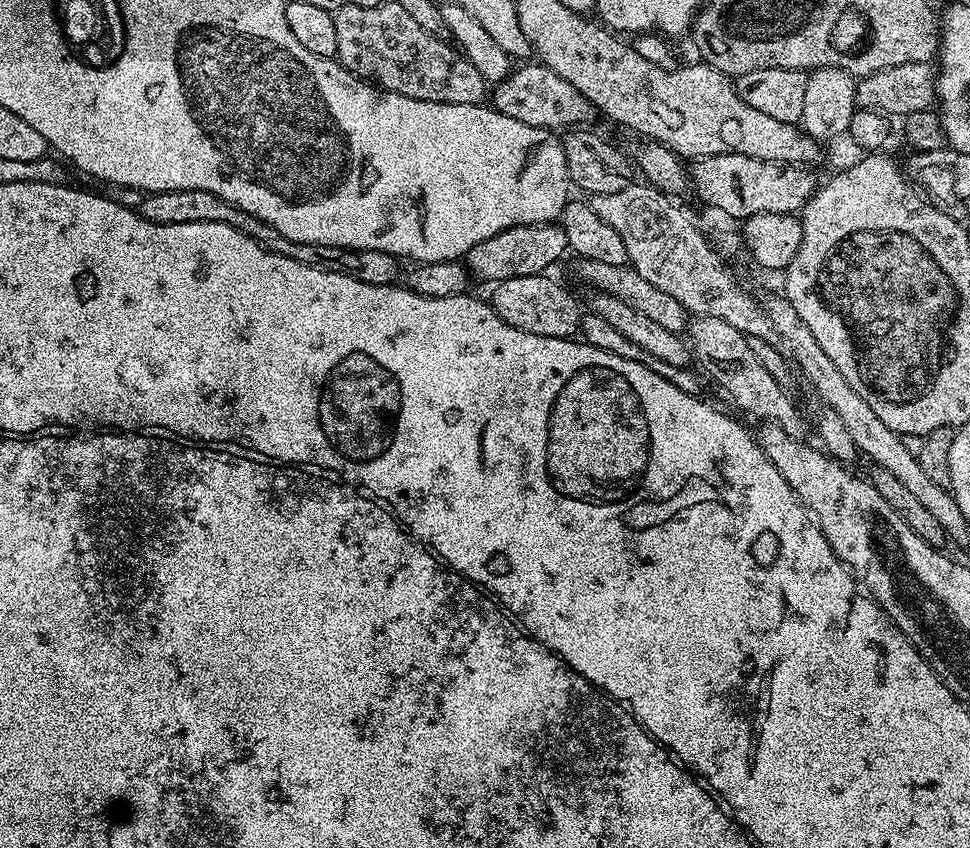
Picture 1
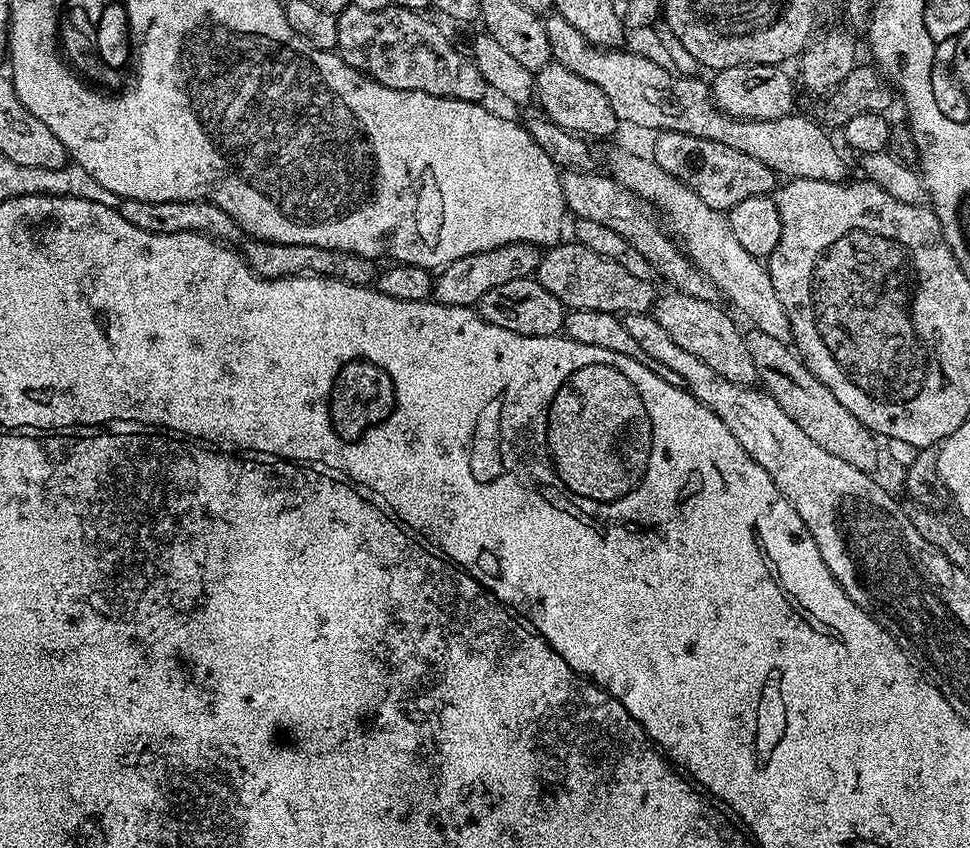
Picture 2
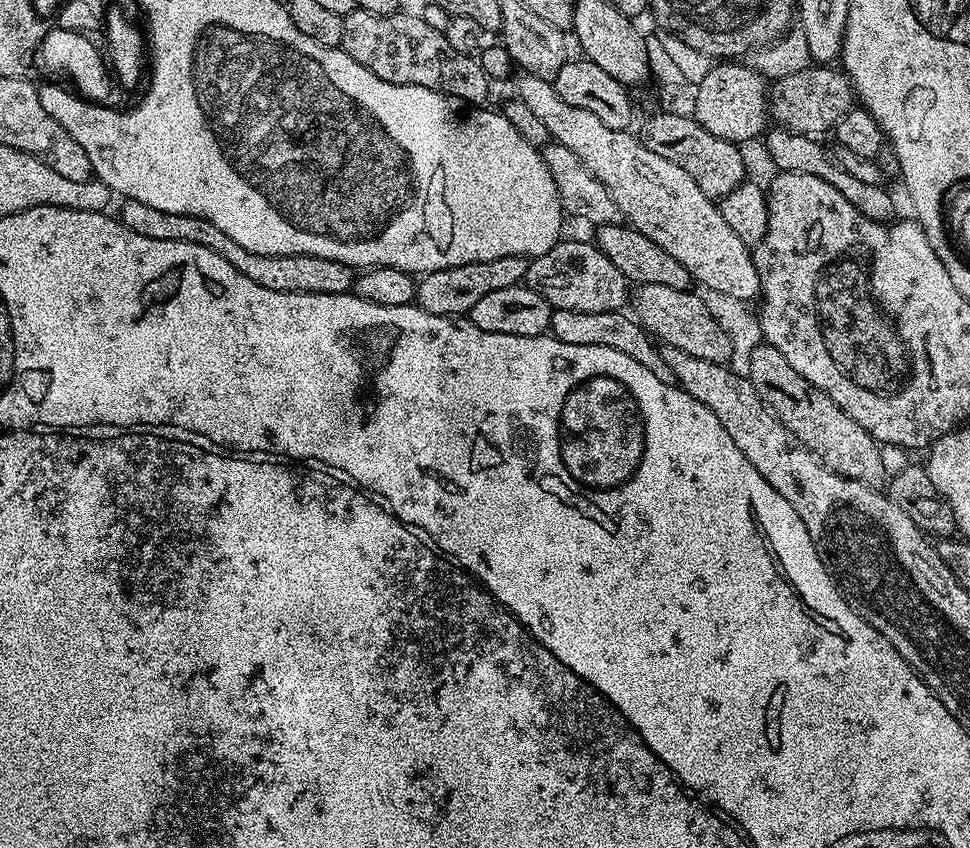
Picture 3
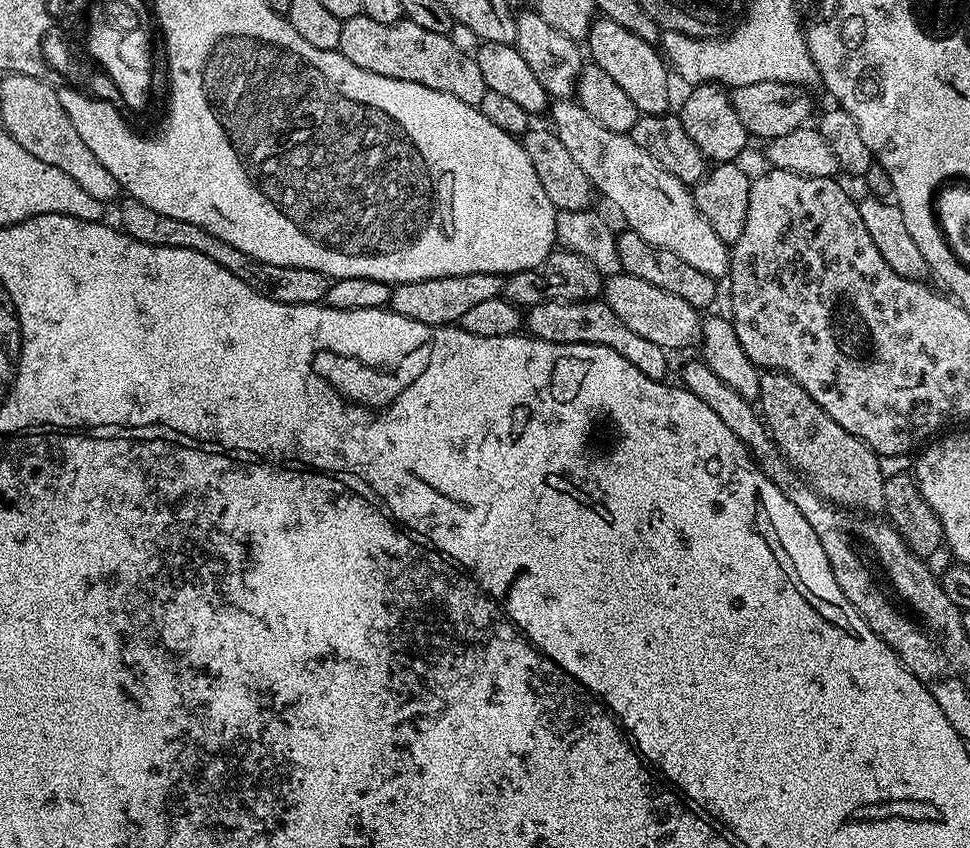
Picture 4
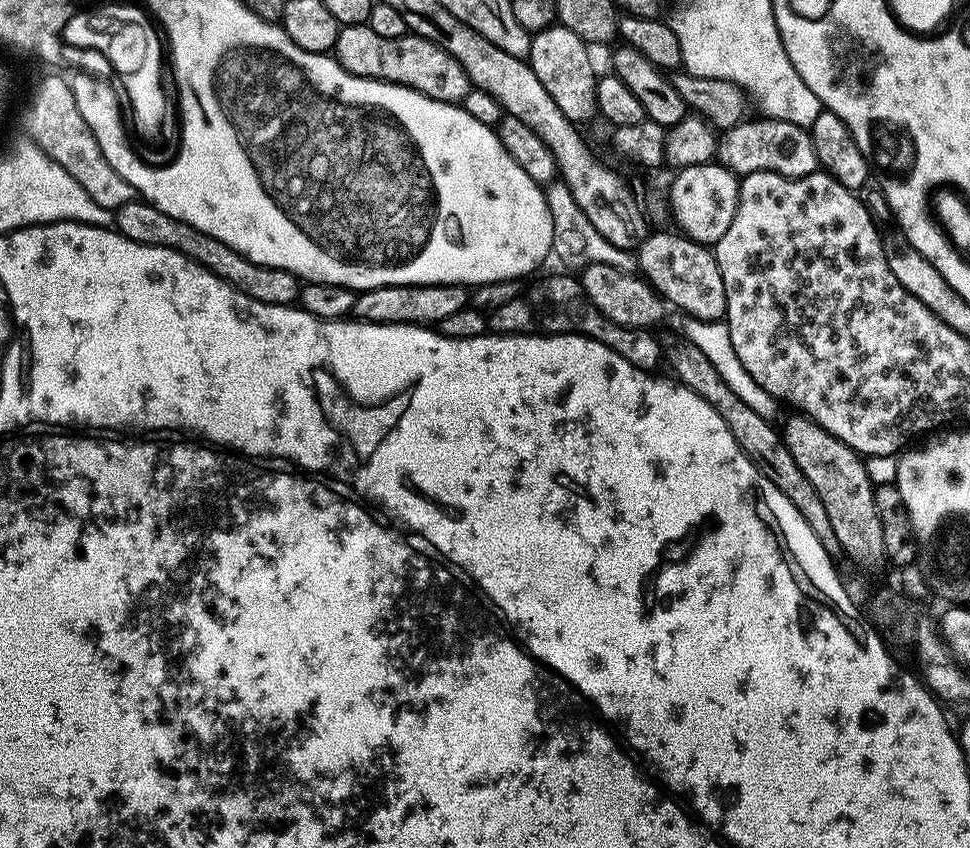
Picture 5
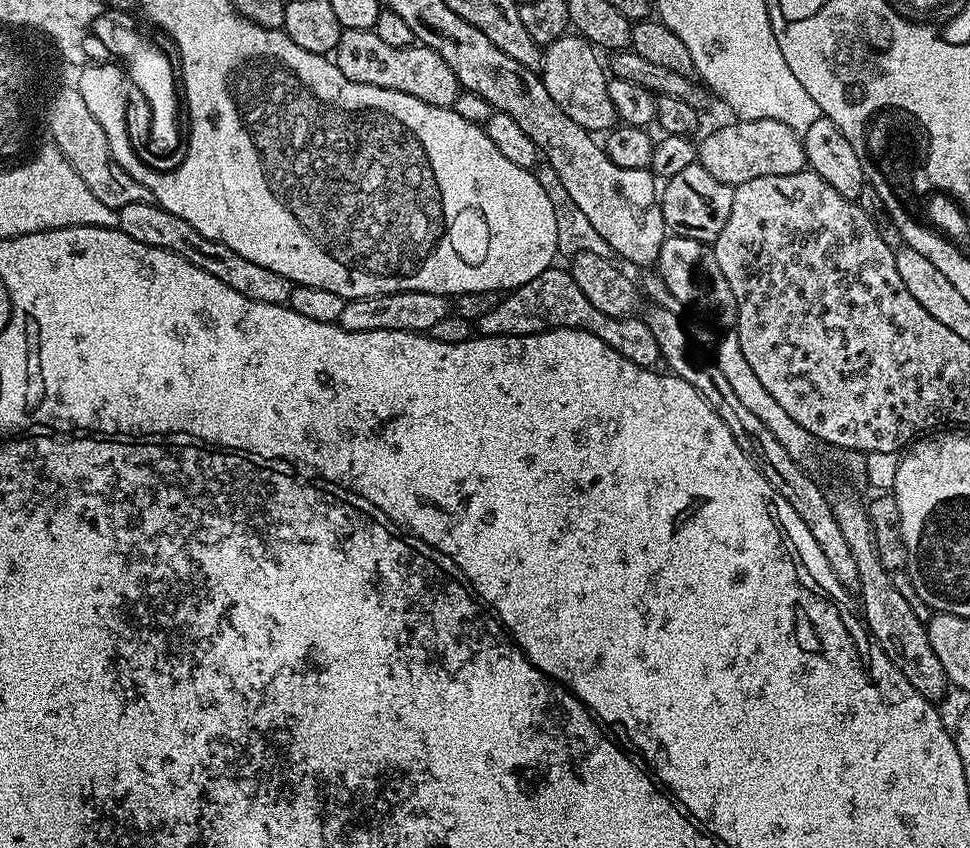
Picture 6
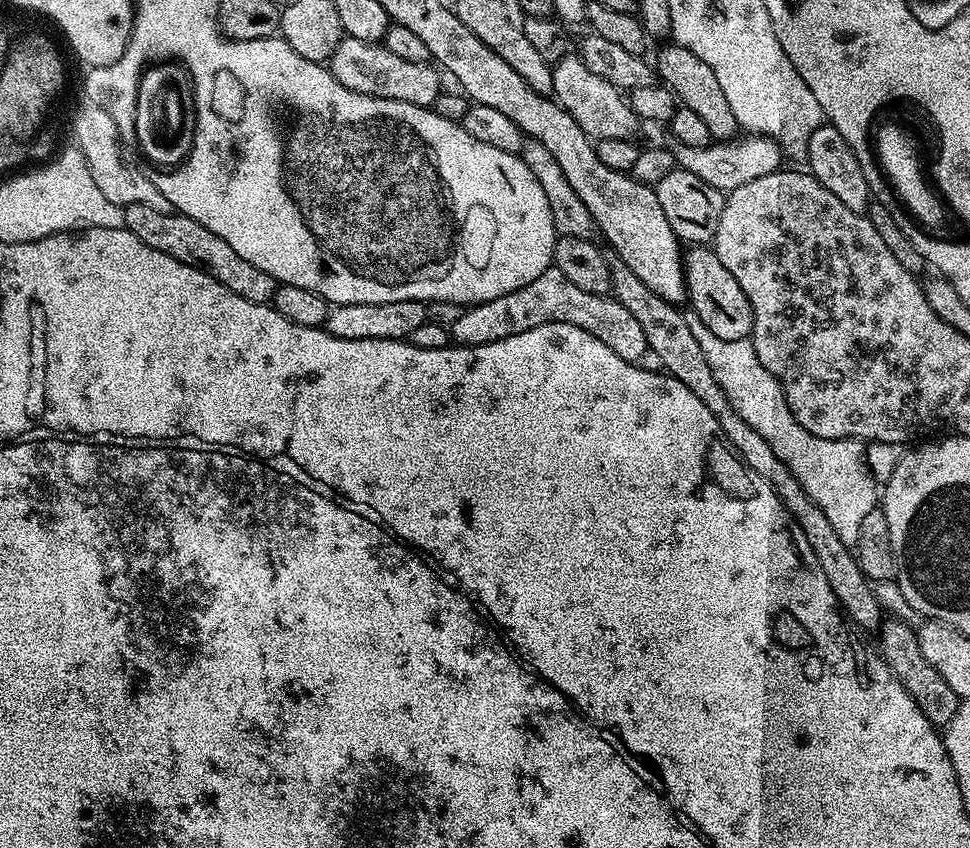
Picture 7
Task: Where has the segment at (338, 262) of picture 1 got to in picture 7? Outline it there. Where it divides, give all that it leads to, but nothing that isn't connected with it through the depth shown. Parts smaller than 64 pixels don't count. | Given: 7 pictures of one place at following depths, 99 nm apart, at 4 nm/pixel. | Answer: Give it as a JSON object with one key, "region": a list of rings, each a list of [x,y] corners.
{"region":[[[142,202],[125,204],[123,227],[130,230],[130,234],[134,234],[134,238],[146,242],[146,246],[150,246],[154,250],[162,250],[162,254],[170,254],[170,258],[178,258],[178,262],[186,262],[186,266],[194,266],[198,270],[210,274],[210,278],[222,282],[222,286],[226,286],[226,290],[234,290],[234,294],[246,298],[246,302],[267,304],[276,293],[278,281],[270,274],[266,274],[266,270],[258,270],[258,266],[246,262],[246,258],[240,257],[227,242],[222,242],[222,238],[218,238],[218,234],[210,234],[210,230],[206,230],[206,226],[202,226],[202,222],[194,222],[194,218],[183,216],[181,212],[173,210],[170,214],[162,214],[162,210],[153,210],[151,206],[142,206]]]}

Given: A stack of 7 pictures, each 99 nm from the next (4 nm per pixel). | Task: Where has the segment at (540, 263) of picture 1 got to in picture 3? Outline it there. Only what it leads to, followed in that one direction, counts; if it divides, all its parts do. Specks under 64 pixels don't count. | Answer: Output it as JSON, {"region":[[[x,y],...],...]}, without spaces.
{"region":[[[503,256],[493,260],[477,260],[475,264],[463,264],[453,268],[443,268],[425,272],[416,280],[417,308],[439,316],[463,317],[478,298],[490,294],[490,290],[515,288],[523,281],[528,269],[528,260],[522,256]]]}

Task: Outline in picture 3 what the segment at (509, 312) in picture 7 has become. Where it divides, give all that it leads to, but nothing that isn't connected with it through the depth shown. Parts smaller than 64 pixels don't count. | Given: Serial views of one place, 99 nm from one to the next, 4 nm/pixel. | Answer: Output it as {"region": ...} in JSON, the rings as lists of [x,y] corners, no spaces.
{"region":[[[558,308],[553,311],[551,316],[550,332],[557,340],[570,342],[570,346],[610,346],[610,350],[622,350],[622,354],[634,358],[634,362],[646,366],[646,370],[650,370],[650,374],[654,374],[654,378],[659,378],[660,381],[667,384],[676,384],[674,374],[671,372],[670,366],[666,366],[653,337],[649,336],[631,315],[625,314],[623,311],[582,314],[574,310]]]}

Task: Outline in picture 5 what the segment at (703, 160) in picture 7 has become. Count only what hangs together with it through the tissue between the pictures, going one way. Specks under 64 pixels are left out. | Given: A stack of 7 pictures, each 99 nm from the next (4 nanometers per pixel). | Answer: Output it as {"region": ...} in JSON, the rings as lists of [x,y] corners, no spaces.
{"region":[[[766,118],[762,122],[741,121],[727,129],[718,144],[718,160],[738,176],[758,172],[778,172],[788,179],[809,176],[819,163],[811,133],[785,120]]]}

